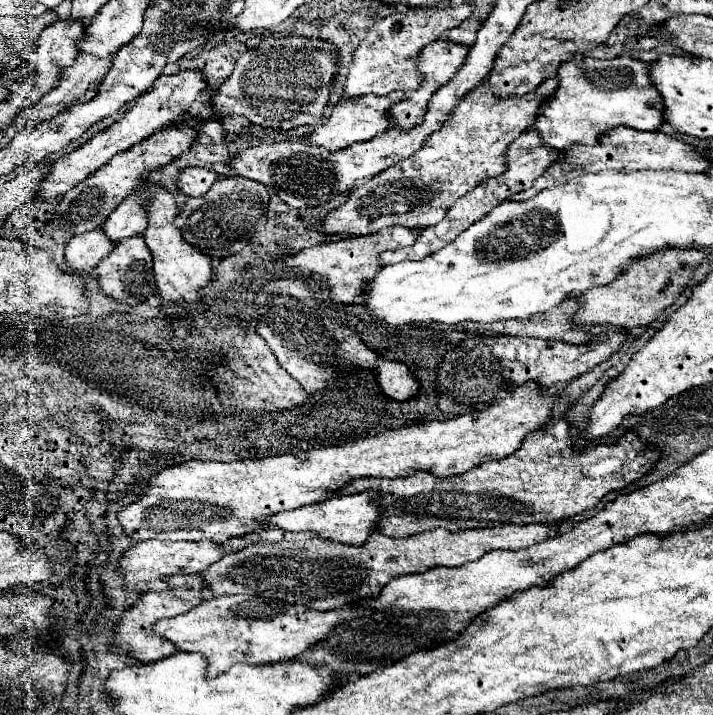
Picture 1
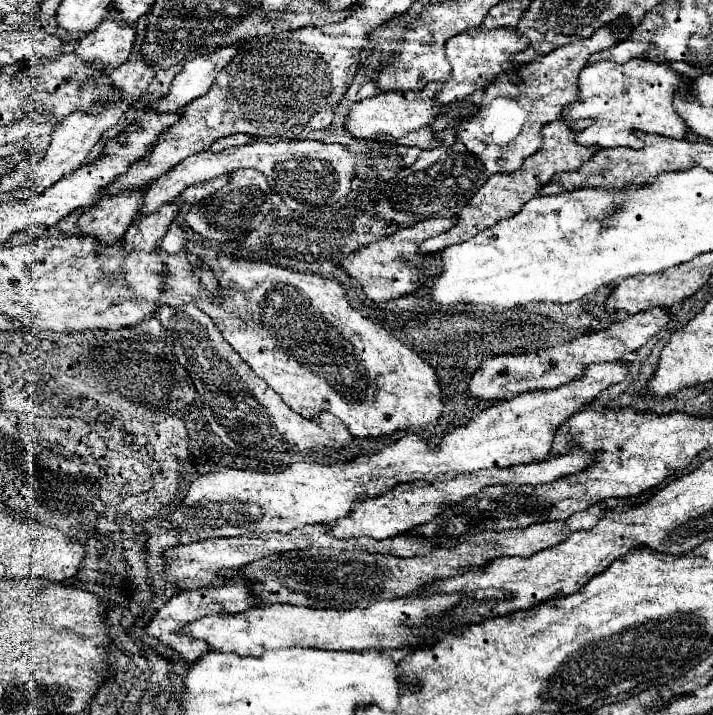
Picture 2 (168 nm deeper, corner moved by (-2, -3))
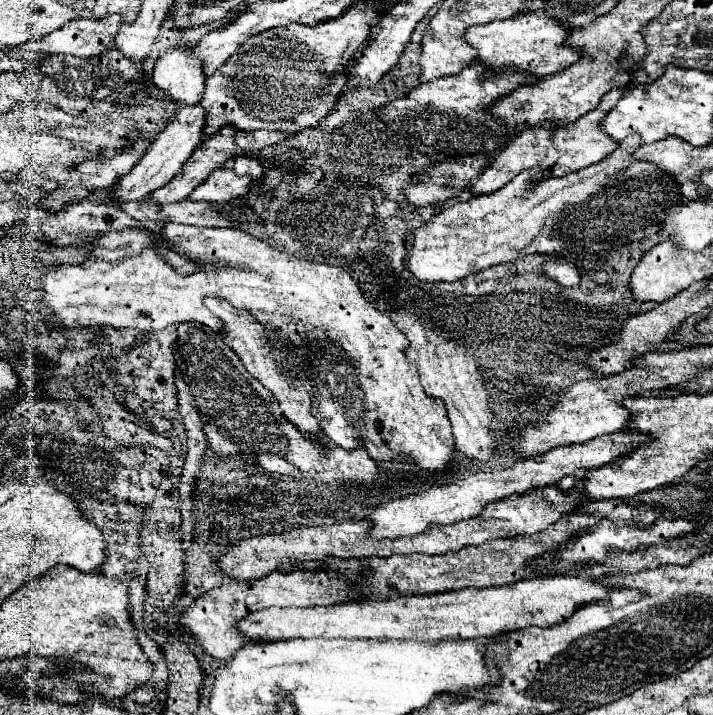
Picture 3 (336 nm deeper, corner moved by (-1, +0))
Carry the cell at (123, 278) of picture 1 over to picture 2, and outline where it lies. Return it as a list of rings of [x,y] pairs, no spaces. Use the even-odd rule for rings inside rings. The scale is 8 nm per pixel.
[[[167,204],[159,212],[155,212],[155,216],[141,216],[139,220],[135,220],[123,236],[123,244],[121,244],[123,250],[125,252],[133,252],[133,250],[153,252],[155,244],[159,244],[159,240],[165,236],[177,212],[179,212],[177,204]]]

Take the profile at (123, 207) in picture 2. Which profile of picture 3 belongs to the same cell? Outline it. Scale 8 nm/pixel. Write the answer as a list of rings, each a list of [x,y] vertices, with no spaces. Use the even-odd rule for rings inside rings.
[[[198,103],[198,105],[182,107],[176,115],[186,117],[186,123],[182,123],[180,119],[174,119],[174,121],[170,121],[170,125],[166,125],[164,131],[158,133],[158,137],[148,147],[144,157],[132,167],[132,171],[128,175],[120,177],[118,183],[114,185],[116,201],[136,201],[136,199],[146,197],[150,191],[160,189],[162,185],[166,185],[182,169],[182,165],[186,163],[190,153],[202,143],[202,129],[204,129],[204,123],[206,123],[206,109]]]

